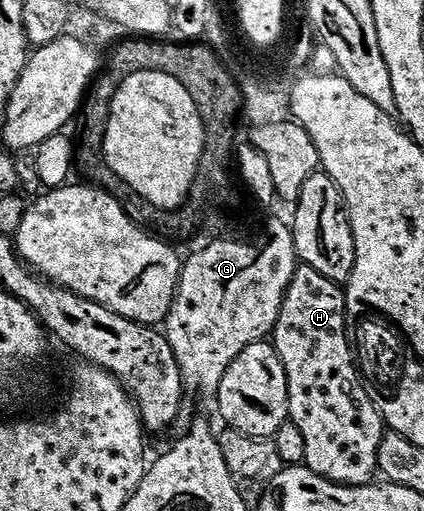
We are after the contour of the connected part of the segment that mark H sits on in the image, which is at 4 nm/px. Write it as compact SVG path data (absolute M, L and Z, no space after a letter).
M304 263L296 267L290 283L295 286L295 300L293 304L286 300L280 308L278 321L271 332L271 344L285 366L288 419L303 434L304 461L311 472L338 484L359 487L372 483L378 473L380 446L387 427L378 399L373 398L381 392L378 377L371 374L366 380L358 365L361 356L353 346L355 328L348 311L346 291L342 285L333 283Z

